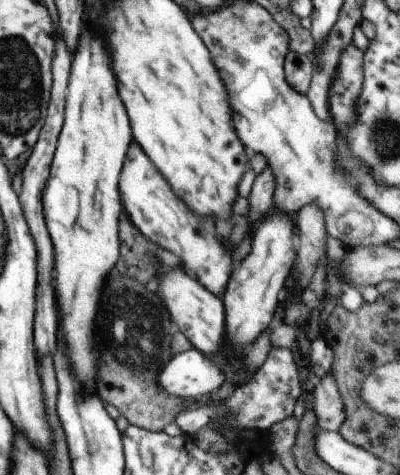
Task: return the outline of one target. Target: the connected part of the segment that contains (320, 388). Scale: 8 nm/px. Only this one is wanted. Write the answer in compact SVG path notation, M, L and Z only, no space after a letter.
M329 370L315 386L313 395L313 411L316 414L316 424L323 430L338 431L346 417L346 410L336 378Z

